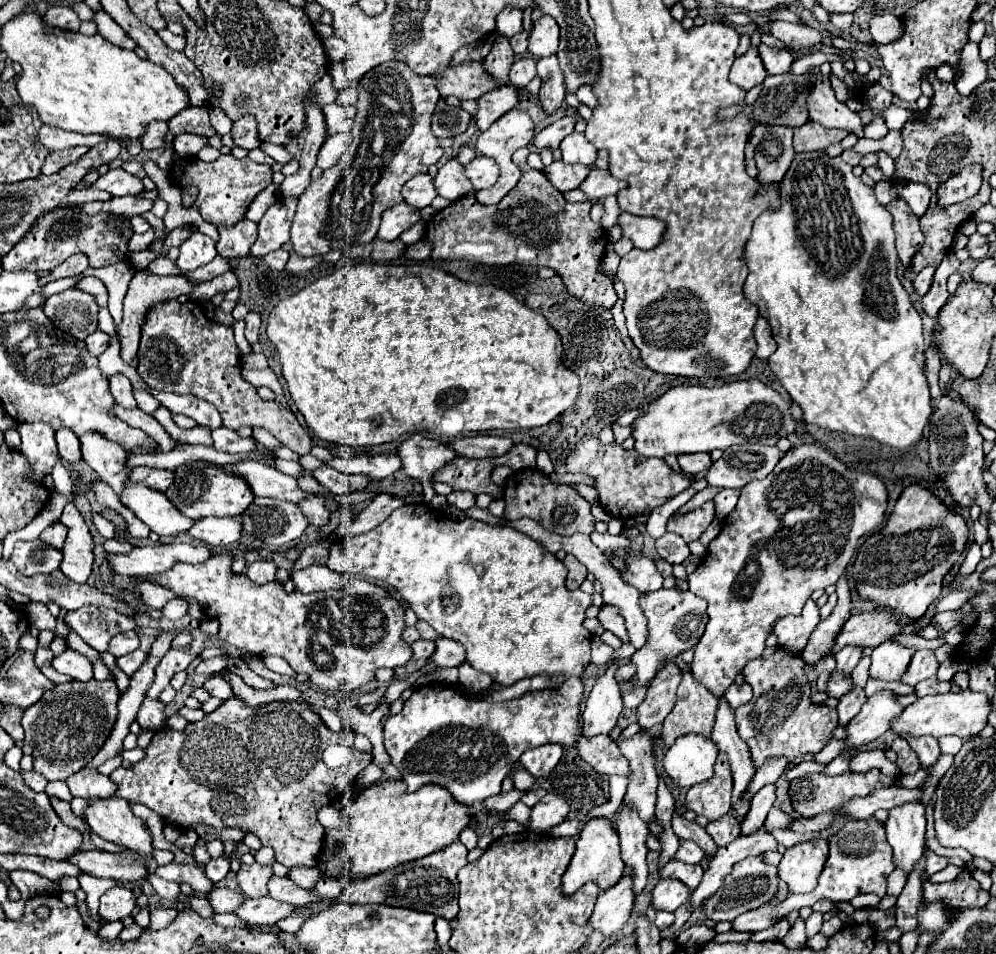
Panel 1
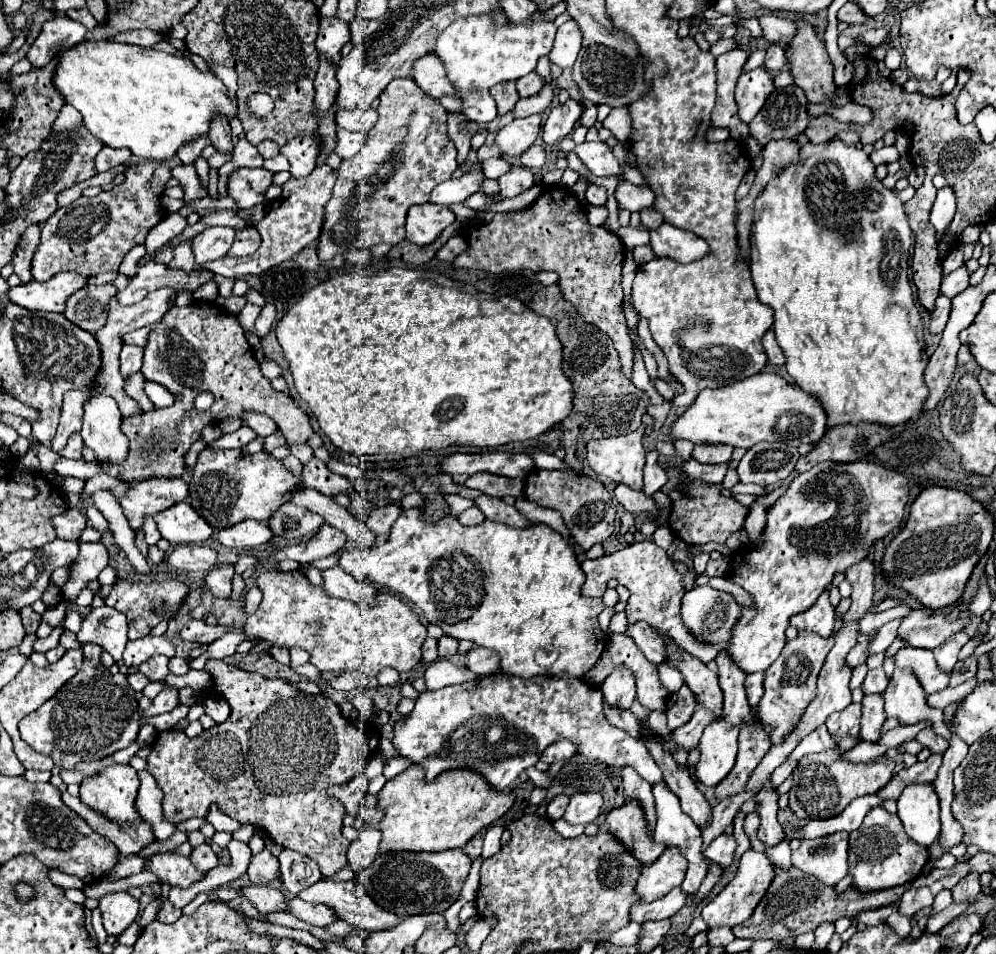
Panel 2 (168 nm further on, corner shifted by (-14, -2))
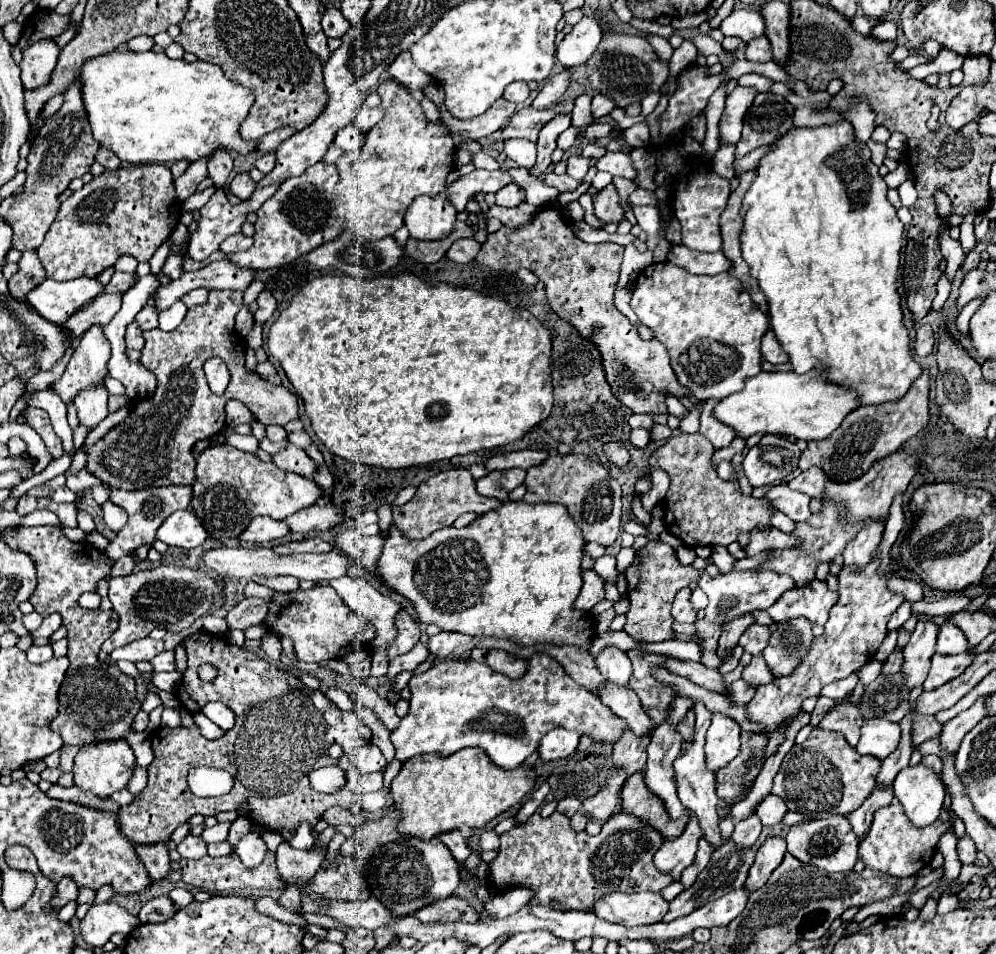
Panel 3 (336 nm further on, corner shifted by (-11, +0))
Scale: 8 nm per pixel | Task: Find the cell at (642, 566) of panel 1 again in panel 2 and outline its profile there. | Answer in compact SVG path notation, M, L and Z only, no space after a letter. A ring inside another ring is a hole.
M651 539L627 545L625 549L611 553L611 555L603 555L599 559L585 559L585 561L581 561L581 569L587 577L581 587L581 593L585 597L601 597L607 589L607 581L617 579L619 585L627 587L630 592L625 609L627 613L631 613L631 615L626 613L629 623L635 623L635 621L649 623L651 627L671 635L671 639L675 639L675 643L679 643L685 651L689 651L703 663L717 657L717 653L719 653L717 647L707 647L703 643L695 643L695 639L691 639L691 635L687 635L687 629L683 627L683 623L679 619L679 599L683 597L685 591L691 589L697 573L695 571L687 571L685 575L677 573L673 569L673 563L669 561L667 553L661 547L657 547Z

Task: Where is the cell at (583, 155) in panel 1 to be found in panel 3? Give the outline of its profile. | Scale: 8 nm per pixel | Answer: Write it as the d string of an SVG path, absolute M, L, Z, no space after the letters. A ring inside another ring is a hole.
M606 153L602 159L598 159L596 163L596 169L598 171L608 171L612 175L618 175L618 177L626 177L630 181L636 179L636 169L632 167L632 159L630 159L630 153Z

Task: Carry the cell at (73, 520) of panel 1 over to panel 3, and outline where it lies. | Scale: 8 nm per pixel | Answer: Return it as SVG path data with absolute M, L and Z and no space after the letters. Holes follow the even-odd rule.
M58 613L48 615L43 619L41 626L36 631L32 632L32 637L49 638L61 625L62 619Z

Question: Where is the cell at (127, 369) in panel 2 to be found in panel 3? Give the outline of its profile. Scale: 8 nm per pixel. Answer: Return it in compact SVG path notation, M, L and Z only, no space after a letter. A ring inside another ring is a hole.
M132 321L126 327L126 347L128 349L140 349L144 345L144 337L142 337L142 329Z

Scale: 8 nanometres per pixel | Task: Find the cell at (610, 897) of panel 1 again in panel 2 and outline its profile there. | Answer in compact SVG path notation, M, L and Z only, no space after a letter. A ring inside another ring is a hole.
M665 851L651 867L645 867L637 879L637 903L651 903L683 881L683 857L679 851Z

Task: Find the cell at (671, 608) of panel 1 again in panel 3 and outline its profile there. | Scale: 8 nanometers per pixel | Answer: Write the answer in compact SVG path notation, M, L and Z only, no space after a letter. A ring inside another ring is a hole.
M752 569L752 571L730 571L720 577L710 577L704 571L698 581L698 587L710 599L710 603L706 607L706 619L722 625L724 621L730 621L732 617L740 617L740 615L756 611L756 609L768 609L772 603L776 603L782 597L782 593L786 593L788 589L794 589L796 583L792 577L774 573L770 569Z

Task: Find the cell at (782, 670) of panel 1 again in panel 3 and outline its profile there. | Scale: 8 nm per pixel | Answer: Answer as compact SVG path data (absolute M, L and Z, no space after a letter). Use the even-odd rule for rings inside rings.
M788 619L778 621L778 629L770 635L770 641L764 649L764 659L772 667L774 677L784 677L800 663L800 657L808 651L812 643L812 625L808 619Z

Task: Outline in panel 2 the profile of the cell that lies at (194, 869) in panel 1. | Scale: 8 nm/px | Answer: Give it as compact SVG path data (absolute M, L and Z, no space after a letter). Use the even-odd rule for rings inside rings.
M201 843L199 847L193 849L193 853L191 853L191 863L195 865L195 869L197 869L199 873L207 873L207 871L211 871L213 867L219 865L217 855L213 853L213 849L211 849L207 843Z

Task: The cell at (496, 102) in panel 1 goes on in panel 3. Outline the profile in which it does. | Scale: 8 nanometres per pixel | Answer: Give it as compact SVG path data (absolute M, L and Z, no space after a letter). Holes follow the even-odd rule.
M564 69L562 73L558 73L558 75L552 75L546 83L544 83L544 89L536 95L536 99L534 99L534 107L536 109L544 109L544 107L548 107L548 105L552 105L552 103L556 103L562 95L564 95L564 91L570 87L570 73L568 73L568 69Z

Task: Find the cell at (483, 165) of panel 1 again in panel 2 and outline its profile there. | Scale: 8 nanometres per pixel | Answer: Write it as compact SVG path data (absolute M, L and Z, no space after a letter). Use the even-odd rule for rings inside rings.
M511 165L511 169L497 179L497 183L501 187L501 195L503 197L515 197L521 191L533 187L535 179L533 179L533 173L527 167Z

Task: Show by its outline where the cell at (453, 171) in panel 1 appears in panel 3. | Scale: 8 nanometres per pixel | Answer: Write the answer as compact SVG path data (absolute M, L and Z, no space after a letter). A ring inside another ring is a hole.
M492 193L486 195L486 203L488 203L488 207L490 207L490 211L488 211L486 215L500 219L500 223L502 223L504 227L510 227L510 229L516 229L516 227L522 227L522 225L530 223L530 221L536 217L536 213L538 213L538 207L534 209L534 205L530 205L530 203L520 203L516 209L496 207Z

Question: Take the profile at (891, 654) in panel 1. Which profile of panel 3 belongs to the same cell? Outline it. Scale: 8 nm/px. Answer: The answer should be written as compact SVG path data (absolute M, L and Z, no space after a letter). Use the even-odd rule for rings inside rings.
M964 651L958 655L934 655L932 657L932 667L928 671L928 677L924 681L924 689L936 689L944 683L948 683L950 679L956 679L958 675L964 673L966 667L972 665L972 653Z

